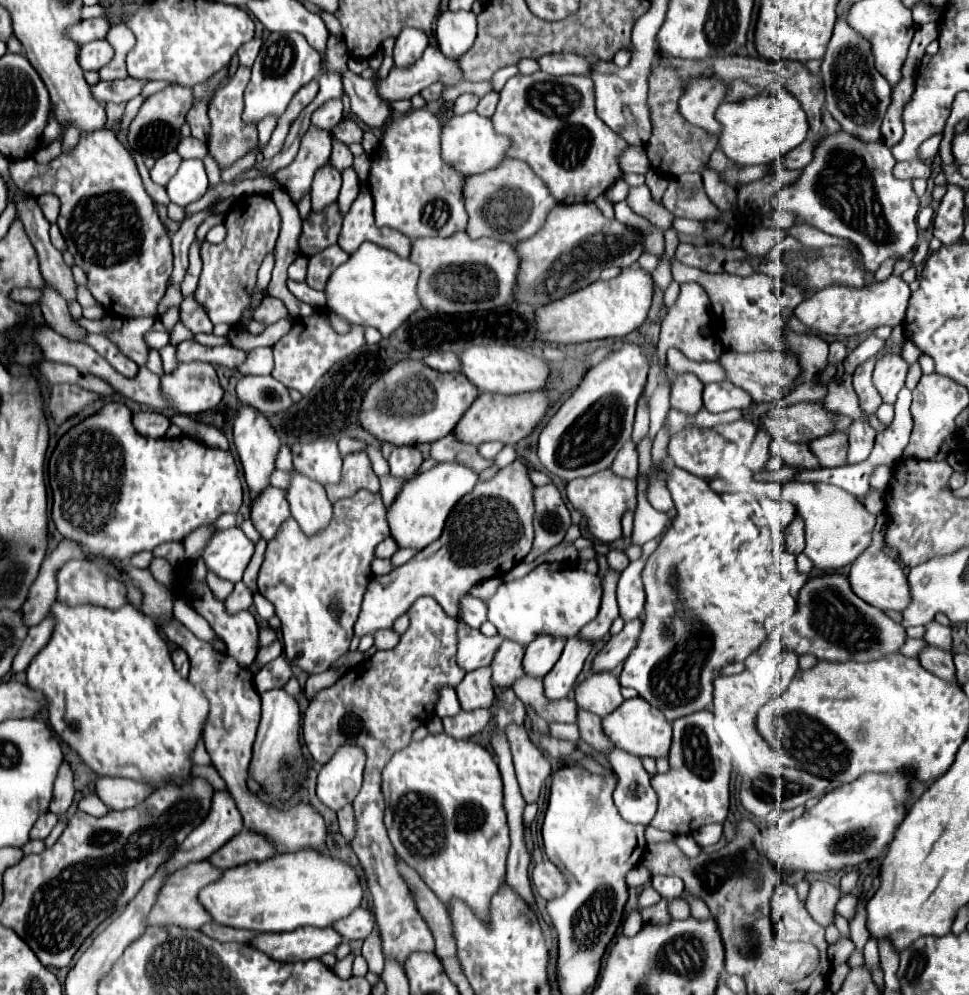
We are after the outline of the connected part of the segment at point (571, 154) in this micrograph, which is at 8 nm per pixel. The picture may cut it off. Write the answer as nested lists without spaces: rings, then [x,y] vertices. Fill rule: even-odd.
[[[535,72],[531,76],[517,74],[509,78],[503,90],[499,92],[497,112],[493,114],[491,120],[499,134],[511,136],[513,146],[509,148],[509,156],[525,160],[561,204],[593,202],[595,196],[599,196],[599,192],[605,192],[621,176],[617,168],[617,156],[627,148],[627,142],[595,116],[593,82],[589,80],[587,74],[571,74],[571,76],[551,76],[547,72]]]

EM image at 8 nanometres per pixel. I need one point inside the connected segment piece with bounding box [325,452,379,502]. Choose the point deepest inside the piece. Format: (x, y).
(357, 473)

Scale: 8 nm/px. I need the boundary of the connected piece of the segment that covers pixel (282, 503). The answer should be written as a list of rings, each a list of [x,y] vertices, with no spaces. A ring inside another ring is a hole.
[[[265,488],[253,502],[251,522],[261,532],[265,540],[273,540],[279,526],[289,518],[289,504],[285,500],[285,492],[279,488]]]

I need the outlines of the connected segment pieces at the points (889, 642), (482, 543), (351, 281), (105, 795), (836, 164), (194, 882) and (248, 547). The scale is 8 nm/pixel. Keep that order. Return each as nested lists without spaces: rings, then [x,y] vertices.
[[[821,574],[809,578],[799,592],[797,612],[785,622],[785,638],[781,648],[795,650],[797,654],[813,654],[819,660],[829,662],[871,662],[885,654],[899,652],[905,642],[905,628],[887,618],[875,606],[859,600],[851,592],[847,576]]]
[[[517,458],[515,462],[499,470],[491,480],[479,482],[469,494],[465,494],[455,504],[455,508],[451,510],[445,522],[445,528],[439,540],[423,548],[407,564],[397,566],[393,572],[371,578],[371,584],[363,598],[361,614],[355,622],[355,636],[363,638],[367,634],[371,636],[375,634],[375,612],[391,612],[391,596],[411,596],[411,594],[413,596],[433,596],[449,616],[457,616],[457,600],[461,594],[469,592],[477,582],[507,574],[519,560],[523,560],[529,554],[531,542],[533,542],[533,524],[531,522],[533,522],[533,484],[529,482],[525,462]]]
[[[363,242],[359,250],[331,274],[325,288],[327,306],[351,324],[373,326],[383,334],[383,338],[387,338],[421,308],[421,300],[417,296],[419,274],[419,266],[415,266],[413,260],[401,258],[389,248],[373,242]]]
[[[105,776],[105,778],[97,780],[95,790],[97,790],[97,796],[111,810],[127,810],[127,808],[135,808],[137,804],[147,800],[147,796],[151,796],[151,792],[155,792],[155,786],[135,782],[129,778],[107,778]]]
[[[847,132],[825,134],[801,178],[793,186],[785,186],[777,198],[773,196],[773,206],[793,212],[801,222],[831,236],[853,242],[863,256],[865,268],[873,274],[891,258],[907,258],[917,244],[919,198],[911,188],[911,180],[893,176],[895,164],[897,160],[883,142],[865,144]]]
[[[209,860],[189,864],[189,866],[181,868],[181,870],[177,870],[175,874],[171,874],[171,876],[167,878],[167,882],[163,884],[163,888],[161,888],[159,898],[157,898],[155,906],[153,906],[153,910],[149,912],[147,926],[173,924],[173,926],[181,926],[181,928],[195,928],[195,930],[199,930],[203,924],[213,922],[213,918],[209,916],[209,912],[207,912],[207,910],[203,908],[203,904],[199,902],[199,892],[201,892],[207,884],[217,882],[221,876],[223,876],[223,870],[221,870],[221,868],[215,868]]]
[[[227,528],[217,530],[211,540],[207,540],[207,548],[203,548],[201,558],[209,572],[235,584],[241,580],[253,550],[253,542],[243,534],[241,528]]]

